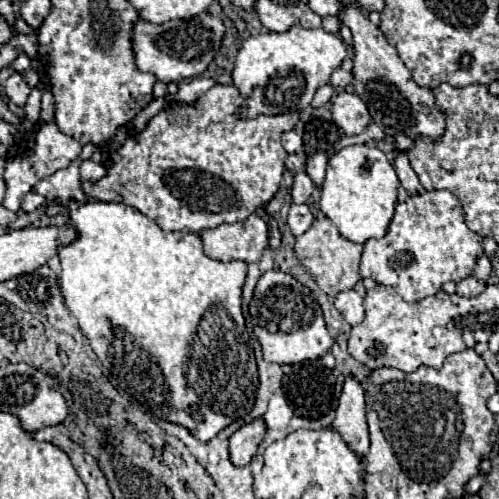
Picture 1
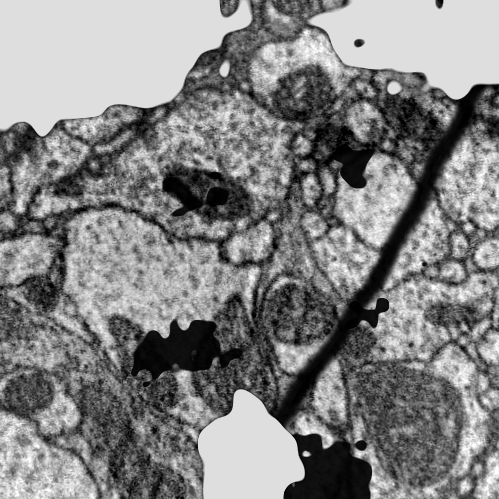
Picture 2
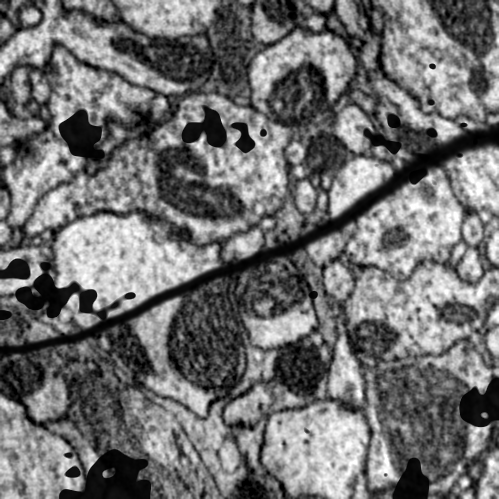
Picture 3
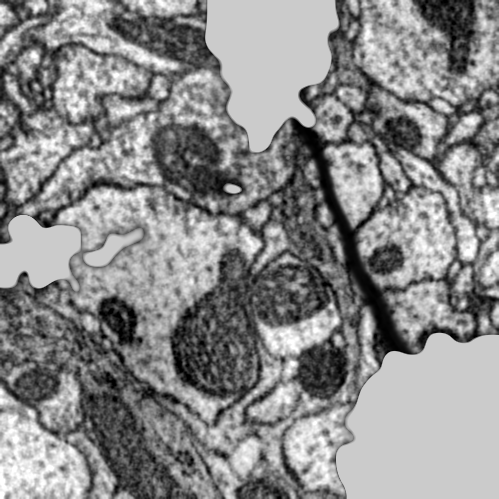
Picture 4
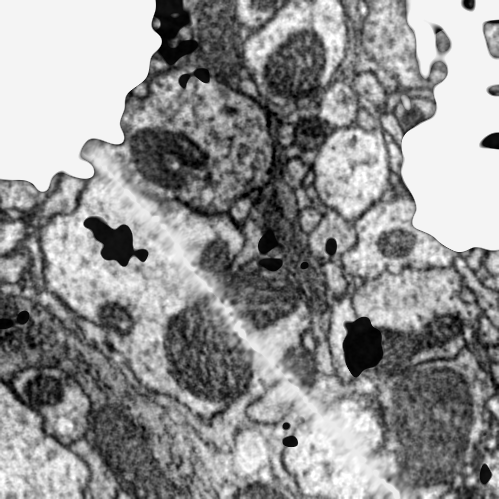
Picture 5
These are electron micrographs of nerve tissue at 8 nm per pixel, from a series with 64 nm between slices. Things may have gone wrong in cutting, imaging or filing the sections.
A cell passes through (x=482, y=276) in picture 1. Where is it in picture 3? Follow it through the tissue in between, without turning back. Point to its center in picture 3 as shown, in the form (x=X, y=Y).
(x=473, y=231)

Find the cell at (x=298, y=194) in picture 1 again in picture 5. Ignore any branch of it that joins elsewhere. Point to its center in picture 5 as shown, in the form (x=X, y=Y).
(x=296, y=172)

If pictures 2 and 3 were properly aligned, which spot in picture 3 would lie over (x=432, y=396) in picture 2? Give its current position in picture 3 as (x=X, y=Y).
(x=440, y=393)

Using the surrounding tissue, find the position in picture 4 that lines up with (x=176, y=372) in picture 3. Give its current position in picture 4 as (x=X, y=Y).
(x=187, y=383)

